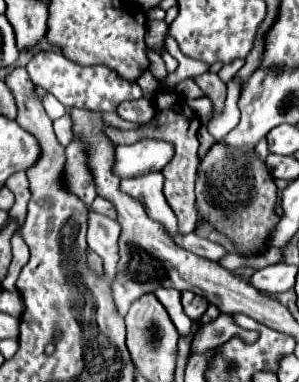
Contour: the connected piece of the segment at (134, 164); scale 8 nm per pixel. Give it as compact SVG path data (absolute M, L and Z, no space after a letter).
M140 139L132 145L116 147L116 165L114 171L122 179L144 175L150 171L160 171L174 157L172 143L162 139Z

